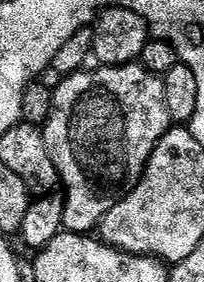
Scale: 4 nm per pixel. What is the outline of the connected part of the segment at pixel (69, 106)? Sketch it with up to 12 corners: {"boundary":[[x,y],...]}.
{"boundary":[[139,62],[65,75],[42,130],[95,232],[173,126]]}

